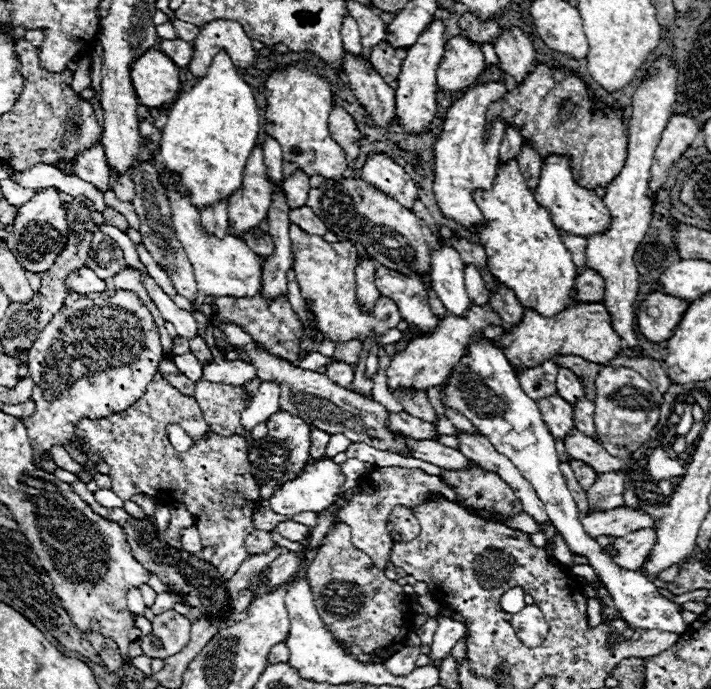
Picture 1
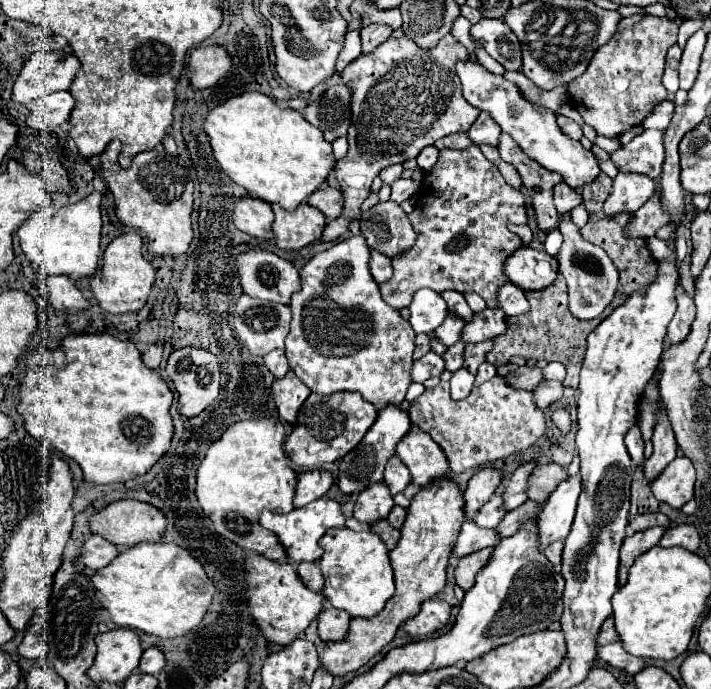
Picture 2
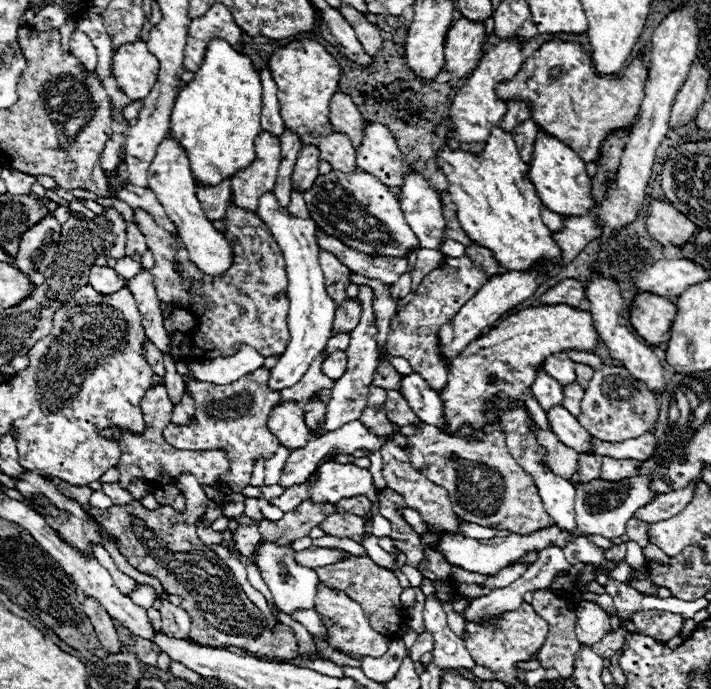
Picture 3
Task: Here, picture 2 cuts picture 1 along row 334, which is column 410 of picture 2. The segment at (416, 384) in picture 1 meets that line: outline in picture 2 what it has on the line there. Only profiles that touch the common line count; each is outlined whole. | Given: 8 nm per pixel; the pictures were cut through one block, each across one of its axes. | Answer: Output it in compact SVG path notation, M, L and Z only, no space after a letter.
M412 426L410 432L402 438L396 454L408 466L412 482L420 488L450 472L442 448L436 446L436 442L416 426Z

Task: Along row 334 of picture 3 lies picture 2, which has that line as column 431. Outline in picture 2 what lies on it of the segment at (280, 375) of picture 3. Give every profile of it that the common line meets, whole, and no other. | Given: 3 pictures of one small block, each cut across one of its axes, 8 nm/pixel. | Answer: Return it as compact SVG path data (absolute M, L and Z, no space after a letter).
M422 288L414 294L410 304L410 324L416 334L432 334L444 322L446 316L448 306L444 304L444 298L440 294L428 288Z

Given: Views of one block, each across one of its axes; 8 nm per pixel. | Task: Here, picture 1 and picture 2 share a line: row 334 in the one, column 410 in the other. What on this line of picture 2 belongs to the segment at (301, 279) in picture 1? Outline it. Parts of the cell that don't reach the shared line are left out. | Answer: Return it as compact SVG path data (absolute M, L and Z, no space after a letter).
M352 236L334 244L332 248L312 256L300 270L302 288L290 300L292 326L286 336L286 358L294 374L316 394L334 394L342 390L360 392L364 400L382 410L386 406L400 406L406 390L412 382L412 352L414 352L414 330L408 320L400 316L396 308L390 308L378 290L370 270L370 248L364 236Z

